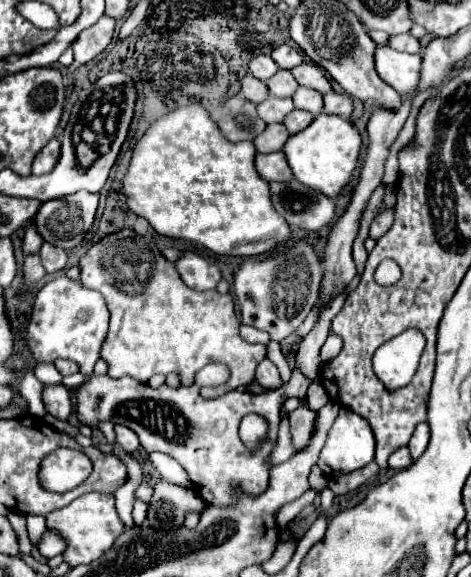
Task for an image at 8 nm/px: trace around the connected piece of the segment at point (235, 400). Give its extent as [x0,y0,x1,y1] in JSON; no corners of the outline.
[77,365,313,505]

